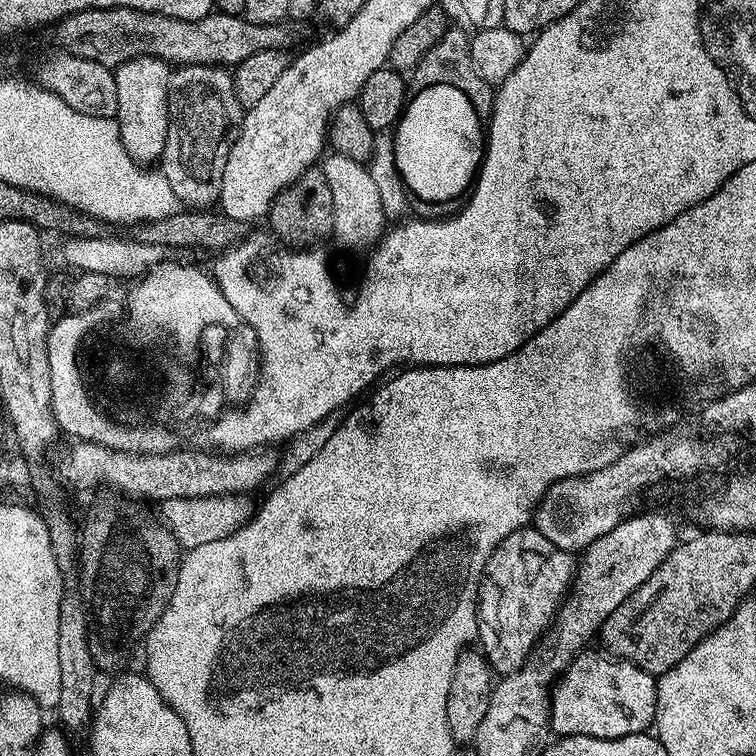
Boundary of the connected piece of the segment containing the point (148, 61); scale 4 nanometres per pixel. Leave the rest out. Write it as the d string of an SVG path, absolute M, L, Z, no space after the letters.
M139 56L118 65L116 78L116 125L120 128L122 146L137 162L159 161L164 155L168 133L168 77L170 65L153 56Z

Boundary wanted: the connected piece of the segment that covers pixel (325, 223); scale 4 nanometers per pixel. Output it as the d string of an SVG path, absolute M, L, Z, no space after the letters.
M313 166L298 177L286 190L274 198L266 217L271 235L281 244L296 250L316 246L319 240L329 239L334 226L334 194L330 194L330 182L326 182L323 167Z

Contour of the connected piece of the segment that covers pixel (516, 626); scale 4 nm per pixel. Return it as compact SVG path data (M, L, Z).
M534 526L511 532L490 554L484 574L480 577L478 644L484 655L492 659L492 670L497 677L503 678L517 672L532 655L532 649L540 643L541 636L552 627L556 611L571 589L576 566L573 553L554 546L554 542L550 542L550 538L543 536Z

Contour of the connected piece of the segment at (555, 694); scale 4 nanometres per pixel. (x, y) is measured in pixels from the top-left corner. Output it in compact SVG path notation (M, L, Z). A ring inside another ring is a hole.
M581 650L568 663L551 689L551 731L560 738L589 736L603 740L648 732L656 719L657 677L629 660L617 660L600 650L588 651Z

